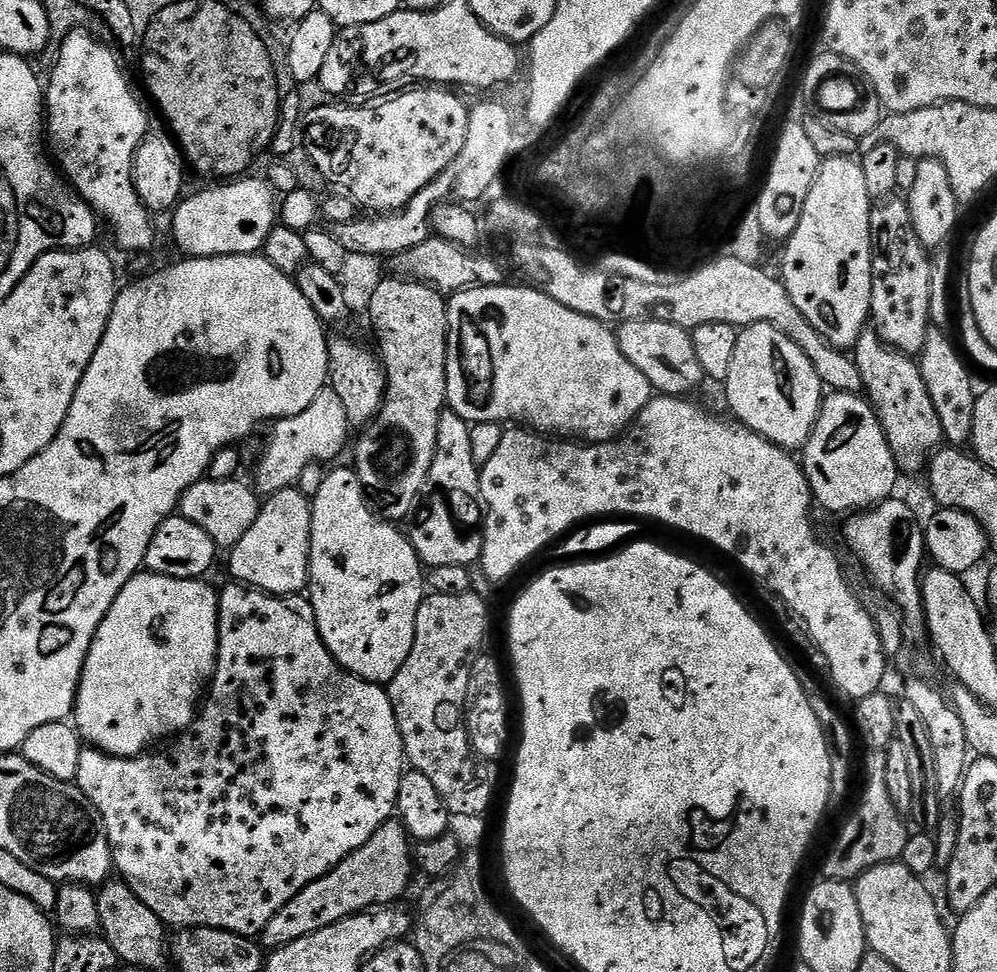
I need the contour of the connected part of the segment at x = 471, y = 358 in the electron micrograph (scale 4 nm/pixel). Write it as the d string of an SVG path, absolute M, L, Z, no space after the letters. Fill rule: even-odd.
M476 280L472 284L463 284L461 288L455 289L452 297L452 325L448 331L448 395L447 403L455 411L462 415L477 420L487 416L525 416L525 421L539 426L544 430L555 430L560 434L571 434L576 438L595 438L615 434L629 420L638 414L638 410L654 394L654 381L652 377L642 370L622 350L618 350L616 339L613 338L611 331L607 327L603 328L603 323L597 322L593 317L586 316L576 308L571 308L565 300L558 298L555 292L547 287L527 288L524 284L516 284L506 280Z

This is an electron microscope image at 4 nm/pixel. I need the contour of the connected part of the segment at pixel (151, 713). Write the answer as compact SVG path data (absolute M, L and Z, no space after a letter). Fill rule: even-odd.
M141 570L132 577L132 581L122 590L118 602L114 602L114 610L102 622L102 626L96 635L94 646L90 650L88 665L84 671L84 689L80 693L80 704L78 707L79 719L84 719L84 724L89 728L89 733L103 738L112 746L140 746L151 741L163 728L171 729L179 725L193 711L197 703L196 691L201 691L212 663L212 651L216 649L216 601L211 587L200 584L199 579L174 578L173 576L159 576L147 570Z

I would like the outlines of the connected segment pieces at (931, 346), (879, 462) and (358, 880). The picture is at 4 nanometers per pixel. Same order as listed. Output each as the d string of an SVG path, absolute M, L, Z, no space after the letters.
M929 331L924 348L920 351L918 363L922 378L926 382L926 390L930 394L930 402L934 402L938 422L942 422L944 440L952 446L964 446L971 441L974 430L974 406L978 388L972 385L972 376L968 373L969 365L961 349L957 345L956 348L946 333Z
M833 391L806 449L808 480L819 503L841 518L862 516L893 495L898 469L876 410L863 396Z
M379 834L354 854L346 857L340 865L318 878L314 878L302 890L298 890L282 906L274 909L258 926L254 939L262 950L277 948L294 938L315 928L321 928L326 922L334 922L342 914L354 910L363 904L374 904L384 899L397 887L396 875L406 860L406 848L396 836Z

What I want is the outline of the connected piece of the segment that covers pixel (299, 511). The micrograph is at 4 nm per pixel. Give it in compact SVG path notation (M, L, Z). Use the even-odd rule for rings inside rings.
M300 479L282 482L257 503L250 530L234 546L235 571L274 588L277 592L300 590L307 585L314 534L316 497L304 491Z

